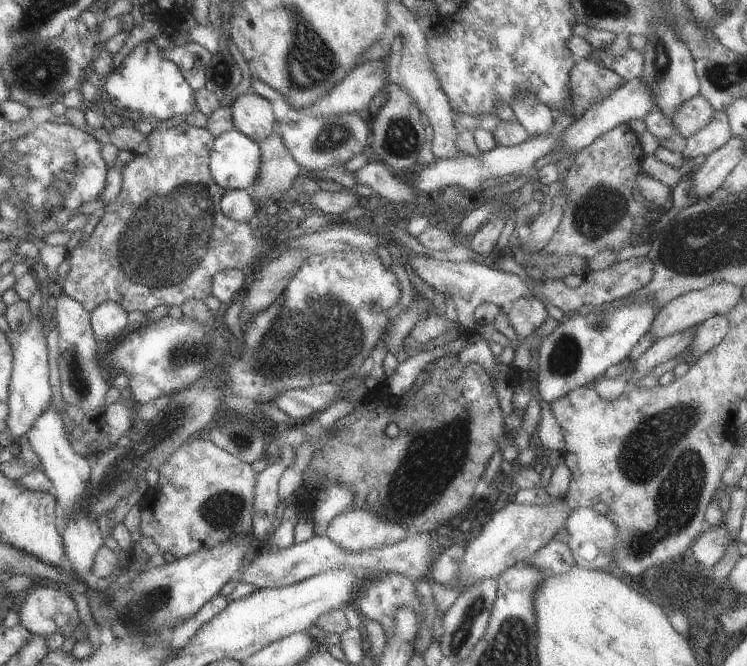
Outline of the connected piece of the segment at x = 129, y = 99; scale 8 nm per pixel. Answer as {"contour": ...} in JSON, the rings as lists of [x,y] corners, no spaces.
{"contour":[[[153,40],[139,42],[129,50],[123,62],[107,76],[105,94],[115,108],[153,112],[165,120],[197,112],[195,90],[187,86],[179,66],[173,60],[163,58],[161,52],[163,50]]]}

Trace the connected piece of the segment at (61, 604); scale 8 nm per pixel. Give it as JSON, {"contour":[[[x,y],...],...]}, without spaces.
{"contour":[[[41,586],[29,590],[17,606],[19,626],[43,638],[47,634],[67,636],[71,626],[79,620],[75,604],[57,588]]]}

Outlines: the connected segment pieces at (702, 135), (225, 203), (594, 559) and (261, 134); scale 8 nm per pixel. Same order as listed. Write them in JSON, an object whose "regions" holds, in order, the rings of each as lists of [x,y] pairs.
{"regions":[[[[715,112],[707,126],[685,138],[683,156],[689,156],[693,160],[697,156],[709,156],[713,150],[723,146],[729,138],[731,138],[731,130],[725,112]]],[[[227,190],[227,194],[223,194],[223,198],[219,200],[219,210],[227,220],[253,226],[257,214],[257,202],[251,198],[251,192]]],[[[573,506],[567,508],[561,526],[569,534],[567,548],[575,566],[607,572],[611,544],[615,542],[615,528],[611,522],[589,506]]],[[[243,94],[231,104],[231,126],[233,130],[253,138],[255,142],[263,142],[275,130],[275,118],[271,110],[271,102],[255,96]]]]}

